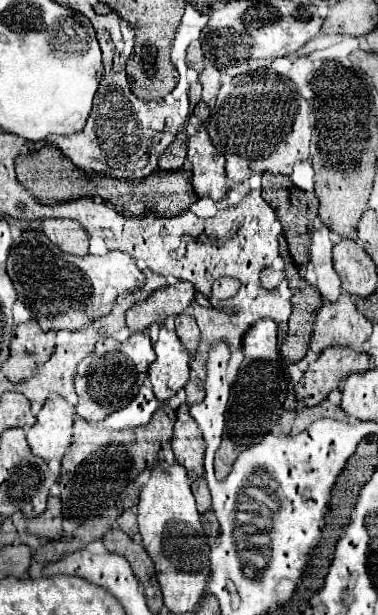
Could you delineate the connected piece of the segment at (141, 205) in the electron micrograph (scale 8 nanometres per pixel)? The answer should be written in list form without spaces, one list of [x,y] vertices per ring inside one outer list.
[[[45,146],[39,152],[33,152],[31,156],[17,158],[17,180],[25,186],[27,192],[31,192],[37,200],[43,200],[47,204],[61,204],[67,200],[83,198],[83,196],[99,196],[103,202],[111,202],[115,210],[121,216],[131,216],[131,218],[143,218],[149,216],[151,212],[155,216],[177,216],[185,212],[195,200],[197,194],[191,186],[191,172],[189,170],[177,170],[177,172],[155,172],[153,176],[147,176],[139,184],[115,180],[109,176],[93,176],[87,172],[81,172],[75,164],[65,160],[65,156],[59,152],[55,146]]]

